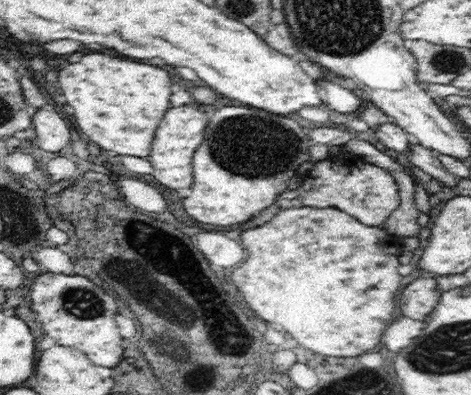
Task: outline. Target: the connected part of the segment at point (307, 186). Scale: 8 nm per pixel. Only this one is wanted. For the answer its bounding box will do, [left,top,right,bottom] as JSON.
[296,153,400,227]

